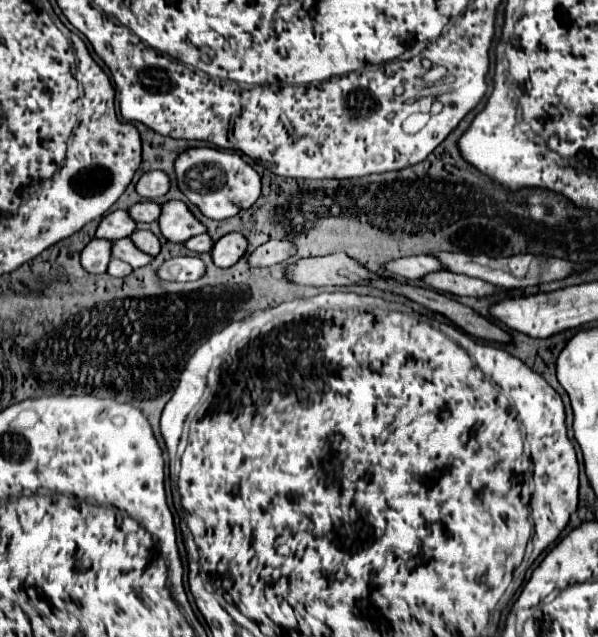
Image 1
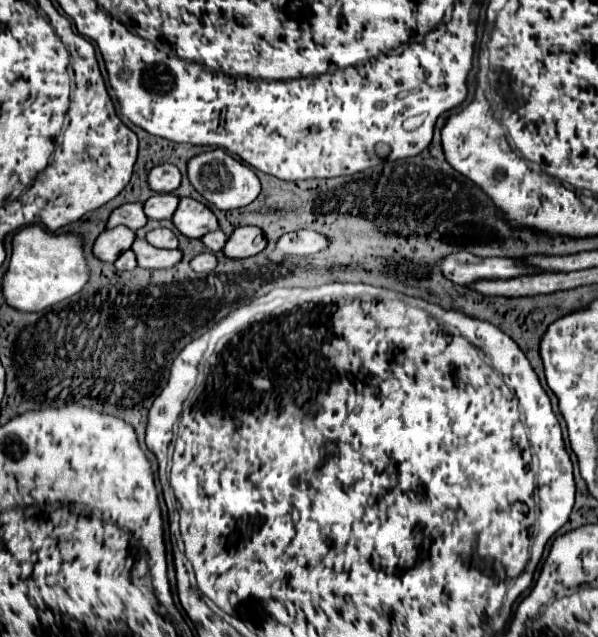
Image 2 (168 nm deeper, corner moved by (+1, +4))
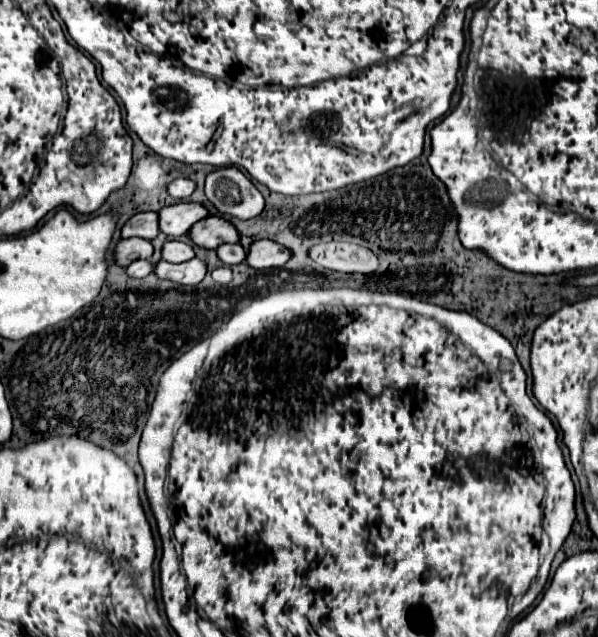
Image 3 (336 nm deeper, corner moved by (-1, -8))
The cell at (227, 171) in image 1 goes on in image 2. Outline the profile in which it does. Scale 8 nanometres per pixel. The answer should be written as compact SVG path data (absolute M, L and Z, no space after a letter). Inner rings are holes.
M220 148L194 156L188 162L188 178L190 178L192 186L210 204L214 204L220 210L234 210L234 208L248 206L260 194L260 180L258 180L258 176L244 162L236 160L234 156L230 156L228 152L224 152Z

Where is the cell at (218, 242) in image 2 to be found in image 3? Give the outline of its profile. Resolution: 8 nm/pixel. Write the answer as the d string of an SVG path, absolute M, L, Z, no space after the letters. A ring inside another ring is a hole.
M222 244L222 246L216 248L216 254L218 254L218 258L220 258L226 266L240 264L240 262L244 262L244 258L246 258L246 250L244 250L240 244Z

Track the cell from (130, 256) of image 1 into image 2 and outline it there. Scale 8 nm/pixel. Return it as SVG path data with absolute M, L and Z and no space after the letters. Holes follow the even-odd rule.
M136 238L136 242L132 244L132 250L136 252L138 258L138 266L140 268L150 268L150 270L158 270L158 268L172 268L176 266L184 252L182 250L162 250L162 248L154 248L152 244L148 244L146 240Z

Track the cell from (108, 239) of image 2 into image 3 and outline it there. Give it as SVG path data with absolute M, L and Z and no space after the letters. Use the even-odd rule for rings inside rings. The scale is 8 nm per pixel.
M130 238L130 240L120 240L114 248L114 258L116 264L126 268L130 262L138 258L150 258L152 256L152 244L142 238Z

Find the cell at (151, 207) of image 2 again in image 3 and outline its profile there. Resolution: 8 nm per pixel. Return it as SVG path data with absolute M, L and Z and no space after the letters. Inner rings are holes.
M176 202L172 206L164 206L158 212L158 226L160 226L160 232L168 236L184 236L188 234L190 226L202 220L204 216L208 216L208 212L202 204Z

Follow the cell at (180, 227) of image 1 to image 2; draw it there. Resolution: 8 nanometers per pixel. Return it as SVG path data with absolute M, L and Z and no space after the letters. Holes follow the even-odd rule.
M192 198L180 200L180 206L174 214L174 224L188 238L202 238L204 234L214 232L218 228L214 212L206 204Z

